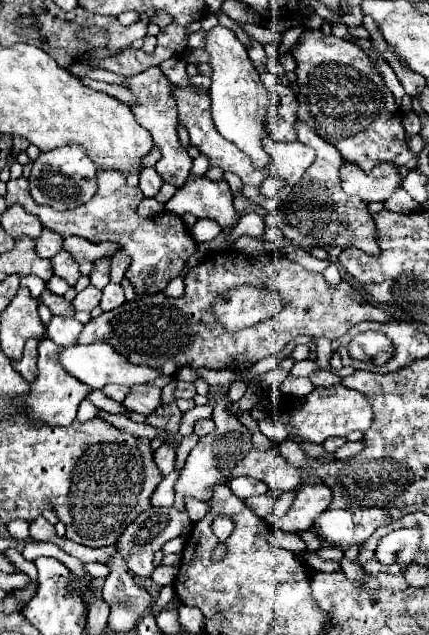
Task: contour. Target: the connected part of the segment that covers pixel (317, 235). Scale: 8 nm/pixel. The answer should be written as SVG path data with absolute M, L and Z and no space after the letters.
M296 122L298 140L316 152L314 164L304 172L300 182L280 204L278 210L266 216L266 224L278 228L288 240L298 246L322 246L322 248L358 248L370 256L380 256L380 246L376 242L376 224L372 214L368 214L368 202L348 196L340 188L340 168L344 164L342 154L314 134L304 122Z

